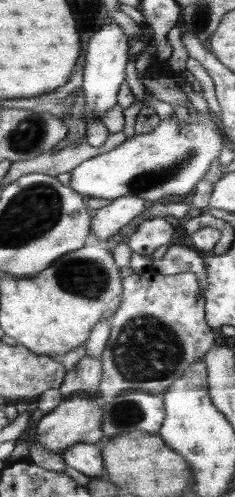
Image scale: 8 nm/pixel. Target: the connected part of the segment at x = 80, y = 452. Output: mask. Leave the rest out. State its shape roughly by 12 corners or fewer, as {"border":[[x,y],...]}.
{"border":[[71,445],[63,460],[88,477],[105,468],[101,447]]}

